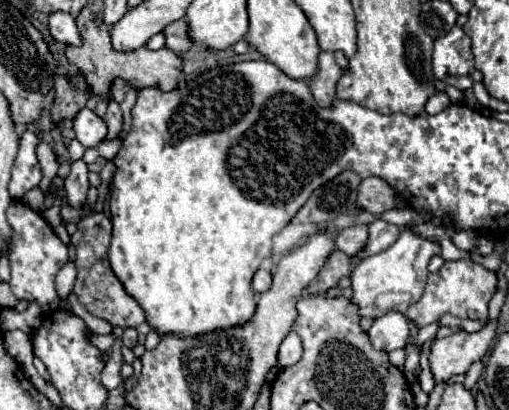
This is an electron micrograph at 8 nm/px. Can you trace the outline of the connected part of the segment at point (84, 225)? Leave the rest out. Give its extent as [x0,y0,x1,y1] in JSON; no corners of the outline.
[72,213,146,329]

